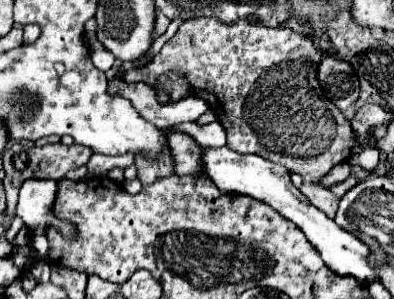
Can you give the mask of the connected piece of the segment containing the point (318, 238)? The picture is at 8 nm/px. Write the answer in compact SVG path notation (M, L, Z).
M228 147L222 149L202 149L202 159L206 159L206 167L210 167L212 181L222 191L238 191L244 195L250 195L272 209L276 209L282 217L290 219L294 225L298 225L308 241L320 251L324 263L338 275L354 275L360 283L370 283L376 279L376 271L370 269L366 263L366 255L370 253L370 247L364 245L360 239L350 235L348 231L342 231L332 219L328 219L320 209L308 203L308 199L302 195L300 189L296 189L290 183L290 173L286 167L276 165L268 159L262 159L258 155L238 155L236 151L230 151Z

